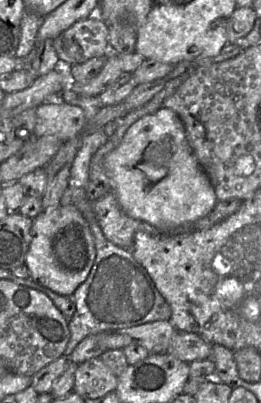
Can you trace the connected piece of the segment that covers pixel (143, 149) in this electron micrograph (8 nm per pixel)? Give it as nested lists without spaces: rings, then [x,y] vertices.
[[[166,107],[131,125],[121,143],[105,156],[103,167],[125,214],[159,230],[197,221],[217,203],[214,187],[188,142],[182,120]]]

